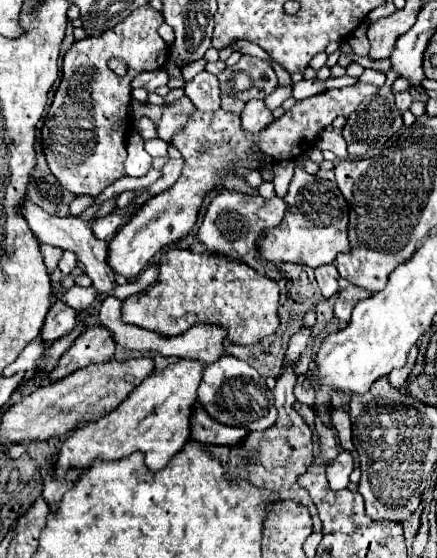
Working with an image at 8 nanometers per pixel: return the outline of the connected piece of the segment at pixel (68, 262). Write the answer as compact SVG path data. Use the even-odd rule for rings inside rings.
M64 252L64 256L62 256L62 260L60 260L60 264L58 264L58 268L56 268L54 274L50 276L50 278L52 278L52 284L58 284L64 276L68 276L68 274L76 268L76 262L78 262L78 258L76 258L74 252Z

